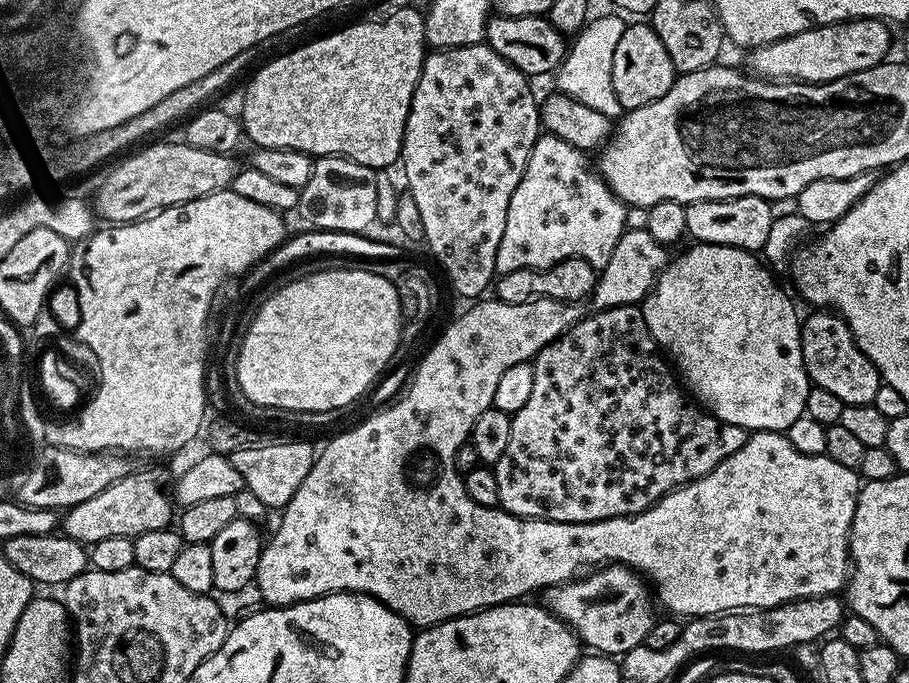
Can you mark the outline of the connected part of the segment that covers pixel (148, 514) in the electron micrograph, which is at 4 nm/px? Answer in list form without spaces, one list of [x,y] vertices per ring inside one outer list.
[[[144,468],[141,472],[129,471],[126,478],[114,482],[102,494],[78,502],[78,506],[67,509],[62,516],[63,535],[79,544],[90,546],[102,542],[102,538],[137,537],[146,530],[162,530],[174,520],[174,496],[170,491],[170,476],[164,468]]]

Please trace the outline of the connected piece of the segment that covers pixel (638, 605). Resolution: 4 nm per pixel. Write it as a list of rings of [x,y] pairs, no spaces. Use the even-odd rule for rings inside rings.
[[[605,564],[589,571],[583,578],[546,588],[542,593],[542,604],[576,633],[585,649],[601,656],[624,657],[647,641],[644,639],[652,628],[654,600],[649,585],[639,572],[625,568],[623,564]]]

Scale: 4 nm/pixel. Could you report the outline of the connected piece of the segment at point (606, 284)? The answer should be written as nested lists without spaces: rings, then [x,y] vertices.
[[[645,228],[642,230],[627,229],[622,238],[618,238],[618,246],[614,254],[610,254],[610,262],[599,269],[596,284],[592,287],[590,303],[593,309],[617,308],[627,304],[639,305],[644,297],[652,291],[658,273],[669,263],[669,249],[659,244]]]

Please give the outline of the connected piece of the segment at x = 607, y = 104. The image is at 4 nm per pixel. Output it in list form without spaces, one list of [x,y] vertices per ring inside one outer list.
[[[600,16],[597,20],[596,17],[589,19],[586,28],[581,29],[575,39],[571,41],[564,61],[561,62],[554,76],[557,86],[560,87],[557,89],[563,95],[598,110],[598,114],[606,114],[613,118],[619,117],[622,112],[618,94],[614,94],[610,74],[610,69],[614,67],[614,46],[622,31],[619,20],[621,17],[616,16]]]

